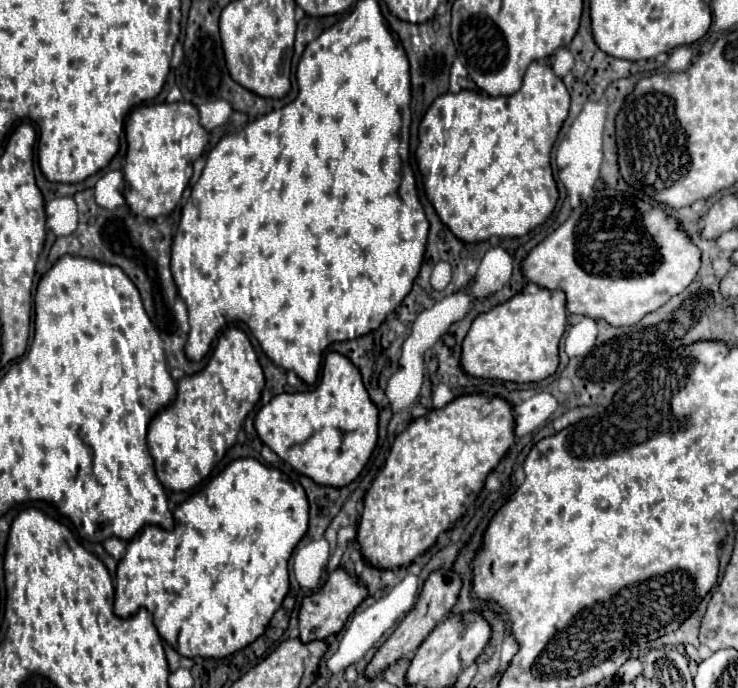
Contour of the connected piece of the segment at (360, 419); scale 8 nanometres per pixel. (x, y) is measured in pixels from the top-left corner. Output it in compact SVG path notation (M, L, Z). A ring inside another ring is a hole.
M328 352L322 368L322 380L308 392L282 392L264 404L254 428L296 472L322 486L350 484L368 462L378 438L378 408L370 402L358 368L342 354Z

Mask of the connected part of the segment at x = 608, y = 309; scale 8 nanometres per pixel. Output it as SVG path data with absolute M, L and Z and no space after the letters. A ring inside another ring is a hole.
M604 188L534 246L520 262L520 268L526 282L534 282L548 290L562 290L570 314L582 314L594 320L602 318L612 326L632 326L690 286L700 268L700 250L688 240L686 232L680 230L678 220L666 216L656 202L636 200L624 192Z

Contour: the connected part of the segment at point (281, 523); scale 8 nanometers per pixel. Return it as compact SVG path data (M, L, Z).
M238 458L230 462L218 476L214 476L204 488L200 488L196 494L192 494L188 500L184 500L173 512L176 526L172 530L164 530L160 526L146 526L142 528L132 540L126 544L126 554L118 562L116 570L116 600L114 600L114 612L116 616L128 618L138 612L138 608L146 608L154 616L154 626L160 632L160 636L174 646L182 656L194 658L194 656L204 656L204 658L224 658L250 642L254 642L258 636L264 634L272 614L280 608L284 596L288 594L288 560L300 538L308 530L308 500L304 494L304 488L300 482L292 484L286 480L286 476L274 468L258 462L256 458Z

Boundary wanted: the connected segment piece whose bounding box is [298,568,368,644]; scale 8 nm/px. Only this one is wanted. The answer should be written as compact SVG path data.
M336 568L334 572L328 574L324 586L316 592L312 592L310 596L304 596L300 612L298 612L298 630L300 630L300 640L312 642L312 640L324 640L332 634L338 634L342 630L342 626L346 624L348 616L356 610L356 606L366 598L366 588L354 578L350 576L344 568Z

